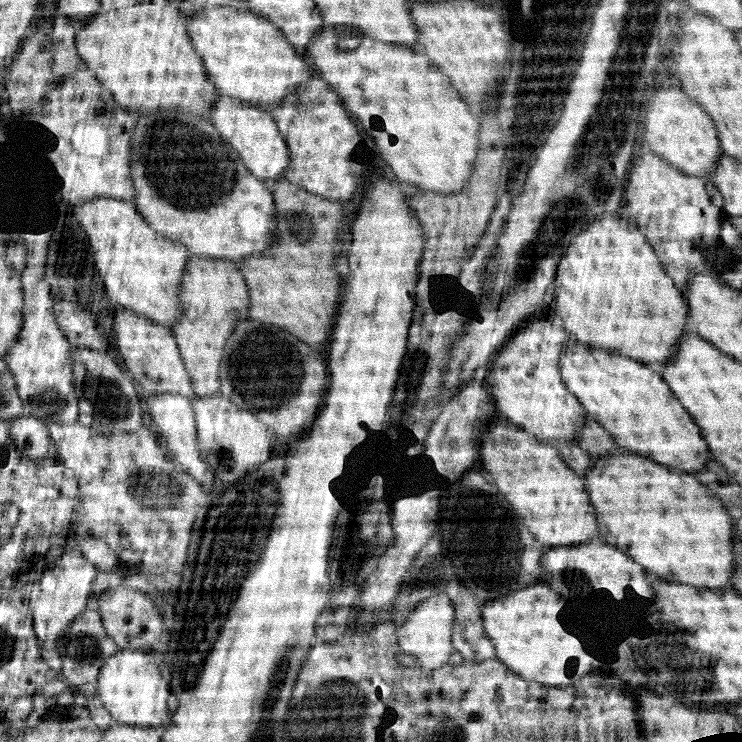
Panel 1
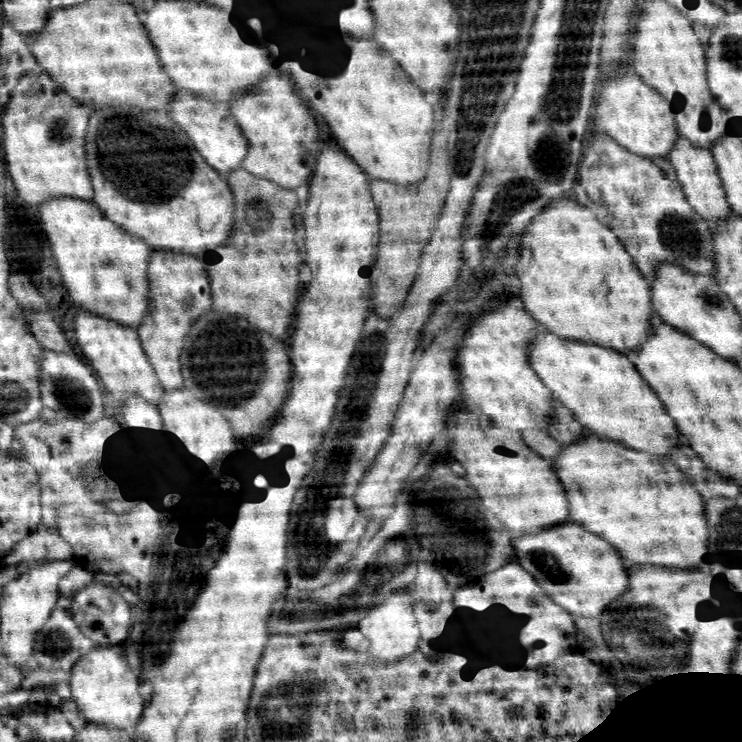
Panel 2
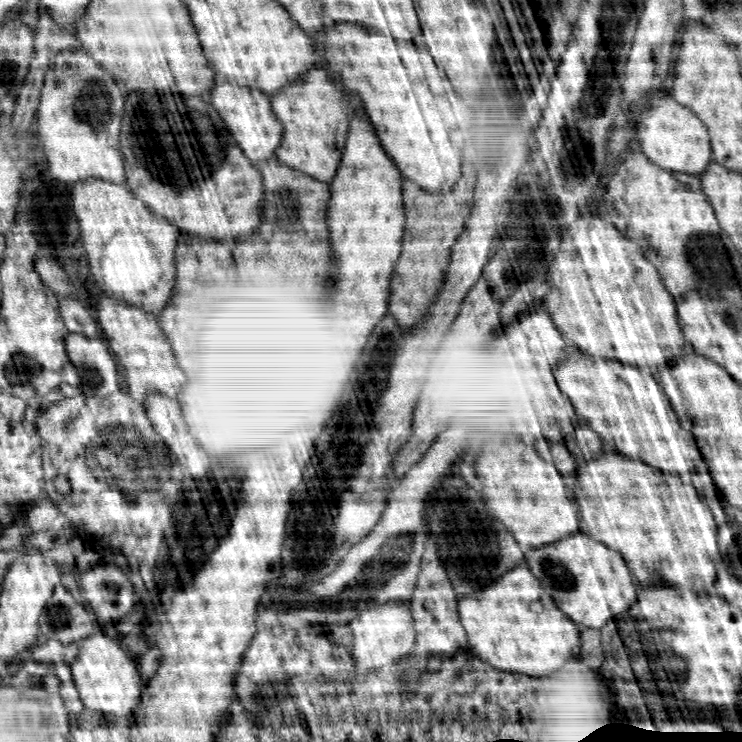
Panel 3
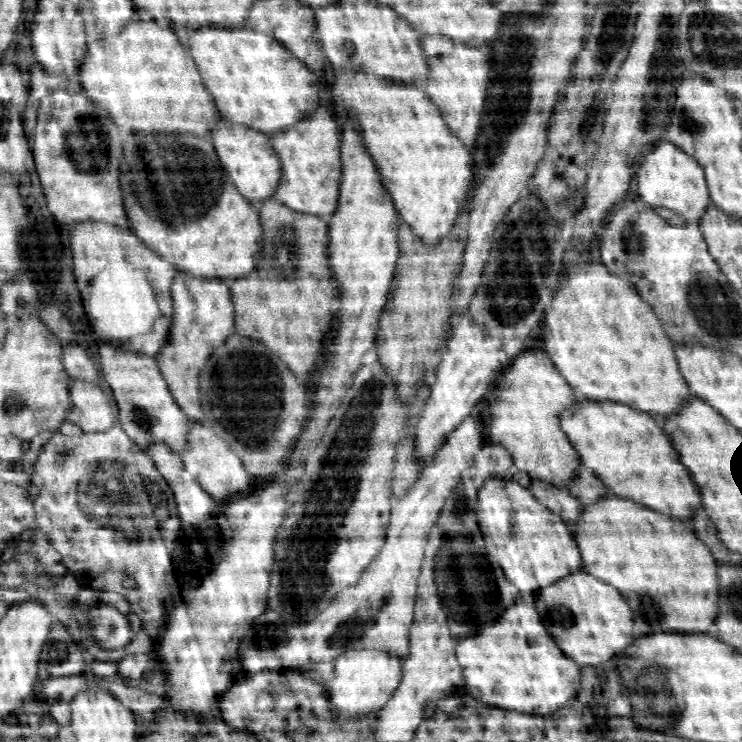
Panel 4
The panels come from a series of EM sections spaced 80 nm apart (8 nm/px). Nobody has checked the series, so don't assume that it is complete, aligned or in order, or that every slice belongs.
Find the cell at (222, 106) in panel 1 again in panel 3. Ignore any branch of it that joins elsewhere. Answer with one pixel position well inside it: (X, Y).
(250, 115)

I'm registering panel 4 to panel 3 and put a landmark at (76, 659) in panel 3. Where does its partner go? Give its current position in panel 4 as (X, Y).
(69, 698)

